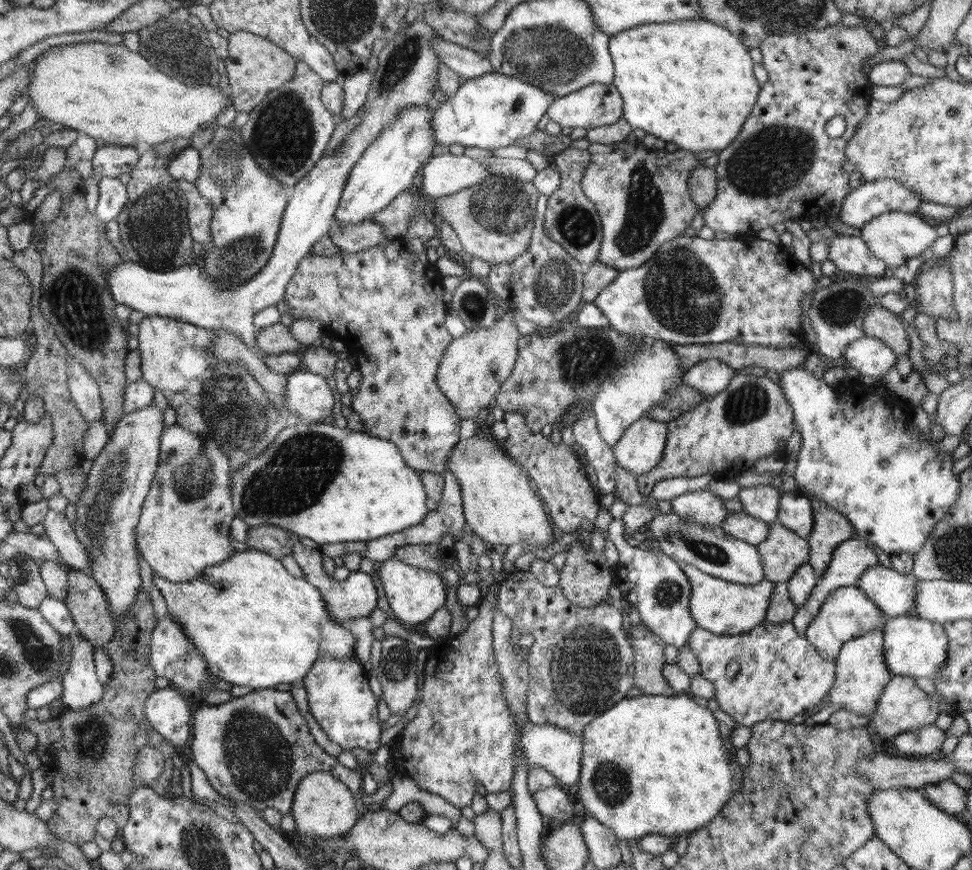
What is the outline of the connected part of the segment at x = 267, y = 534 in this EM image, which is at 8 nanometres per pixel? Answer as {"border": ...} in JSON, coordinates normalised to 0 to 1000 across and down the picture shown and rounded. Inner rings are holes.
{"border":[[[270,602],[255,607],[253,625],[289,644],[292,639],[300,637],[302,628],[309,624],[309,620],[307,613],[280,602]]]}

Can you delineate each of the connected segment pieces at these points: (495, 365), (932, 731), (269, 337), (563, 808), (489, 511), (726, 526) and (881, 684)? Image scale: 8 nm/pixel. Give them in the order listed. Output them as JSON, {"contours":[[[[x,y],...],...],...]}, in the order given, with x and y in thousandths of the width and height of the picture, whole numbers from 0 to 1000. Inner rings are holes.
{"contours":[[[[530,354],[514,355],[506,376],[479,380],[474,389],[466,390],[455,408],[450,441],[474,482],[489,482],[496,470],[504,469],[509,453],[526,432],[533,413],[533,391],[536,389],[529,372],[531,361]]],[[[957,833],[934,839],[920,846],[918,853],[924,862],[934,867],[959,867],[966,864],[973,851],[973,843],[965,834]]],[[[289,371],[267,378],[264,398],[278,408],[303,406],[312,402],[310,394],[302,389],[298,377]]],[[[566,903],[556,906],[548,913],[553,932],[562,944],[572,943],[580,948],[590,938],[591,918],[581,905]]],[[[488,501],[481,506],[473,506],[465,515],[459,538],[467,544],[473,555],[475,584],[480,605],[503,629],[508,625],[519,625],[519,628],[539,625],[542,630],[562,629],[570,623],[570,605],[566,602],[564,587],[560,584],[558,574],[551,570],[545,560],[545,549],[537,544],[533,533],[529,533],[529,530],[508,509],[506,503],[493,505]]],[[[765,587],[751,589],[741,606],[749,611],[749,615],[770,622],[775,626],[786,623],[792,614],[792,603],[789,600],[772,593]]],[[[895,724],[866,740],[860,756],[858,787],[852,797],[851,810],[860,811],[864,816],[873,816],[883,823],[897,823],[901,818],[905,800],[909,798],[918,778],[919,775],[912,764],[909,755],[908,725]]]]}

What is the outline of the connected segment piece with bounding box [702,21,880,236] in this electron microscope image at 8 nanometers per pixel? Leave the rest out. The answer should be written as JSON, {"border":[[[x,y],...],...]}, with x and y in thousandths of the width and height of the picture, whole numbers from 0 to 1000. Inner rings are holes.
{"border":[[[862,24],[860,28],[848,31],[847,33],[829,36],[827,38],[819,39],[806,39],[806,40],[792,40],[786,46],[782,47],[781,53],[785,63],[784,74],[790,83],[790,93],[782,101],[779,117],[772,133],[767,137],[767,140],[763,143],[763,149],[761,154],[757,156],[755,163],[741,174],[739,177],[739,189],[734,193],[737,199],[737,228],[733,230],[733,234],[728,234],[726,239],[722,239],[724,259],[731,262],[734,266],[748,267],[752,271],[757,271],[759,268],[770,267],[770,264],[786,264],[790,260],[800,257],[800,255],[809,255],[809,253],[831,253],[835,254],[835,251],[840,248],[852,248],[852,241],[860,234],[860,232],[866,232],[870,224],[874,221],[874,199],[868,195],[868,189],[872,186],[872,180],[868,176],[870,166],[874,163],[874,159],[883,152],[885,147],[885,140],[893,133],[893,122],[897,115],[897,101],[899,99],[895,91],[895,85],[887,84],[889,69],[898,66],[903,60],[903,48],[901,48],[901,41],[897,40],[891,31],[872,31]],[[857,133],[868,133],[870,139],[869,152],[865,157],[854,159],[848,144]]]}

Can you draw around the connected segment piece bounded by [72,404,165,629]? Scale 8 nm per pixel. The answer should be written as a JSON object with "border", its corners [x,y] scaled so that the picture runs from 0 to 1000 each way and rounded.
{"border":[[[160,464],[129,474],[115,494],[107,517],[97,526],[88,561],[77,579],[78,598],[74,608],[93,636],[93,662],[103,671],[111,686],[119,723],[126,714],[126,705],[140,691],[140,682],[145,675],[140,606],[165,533],[169,492],[168,474]]]}

